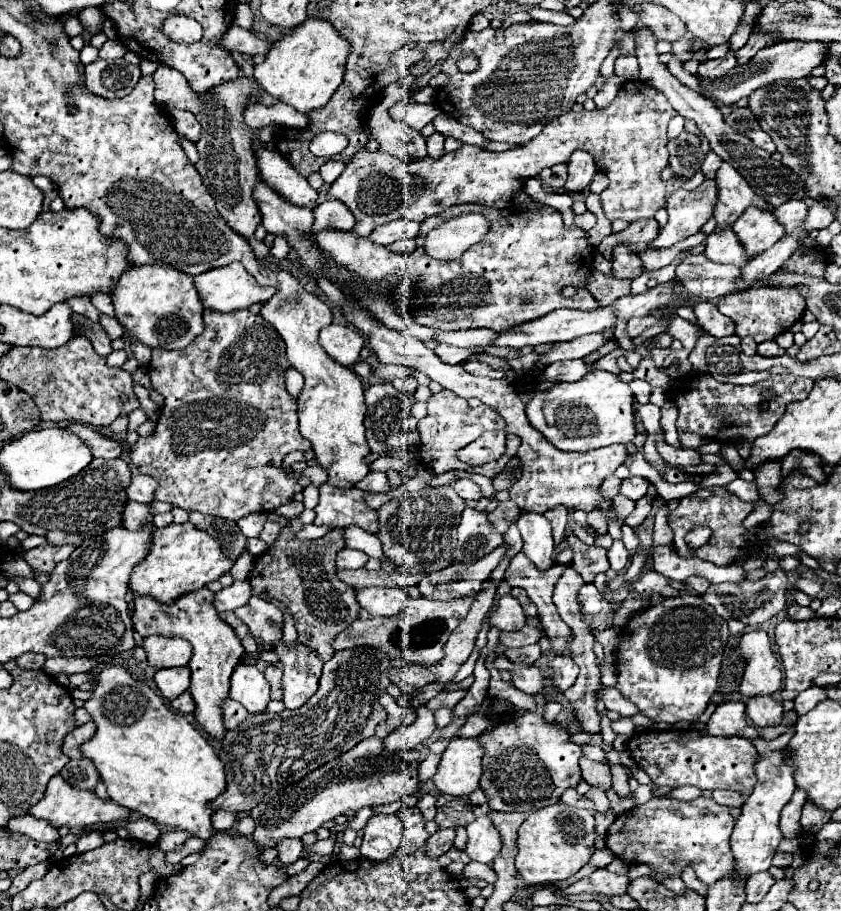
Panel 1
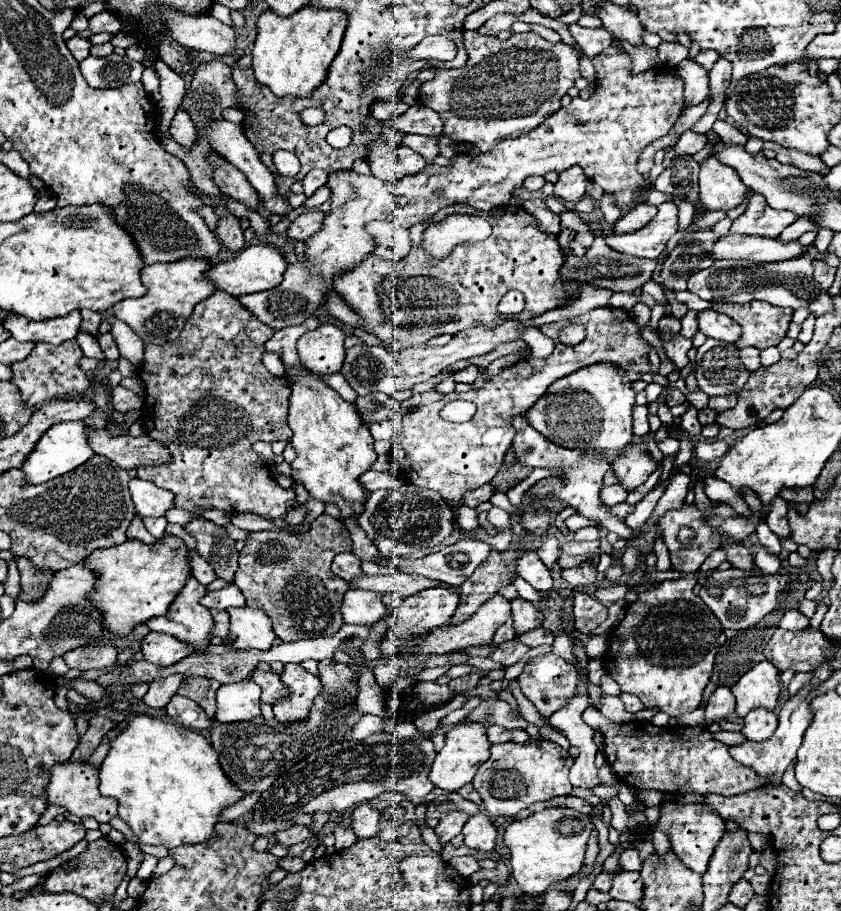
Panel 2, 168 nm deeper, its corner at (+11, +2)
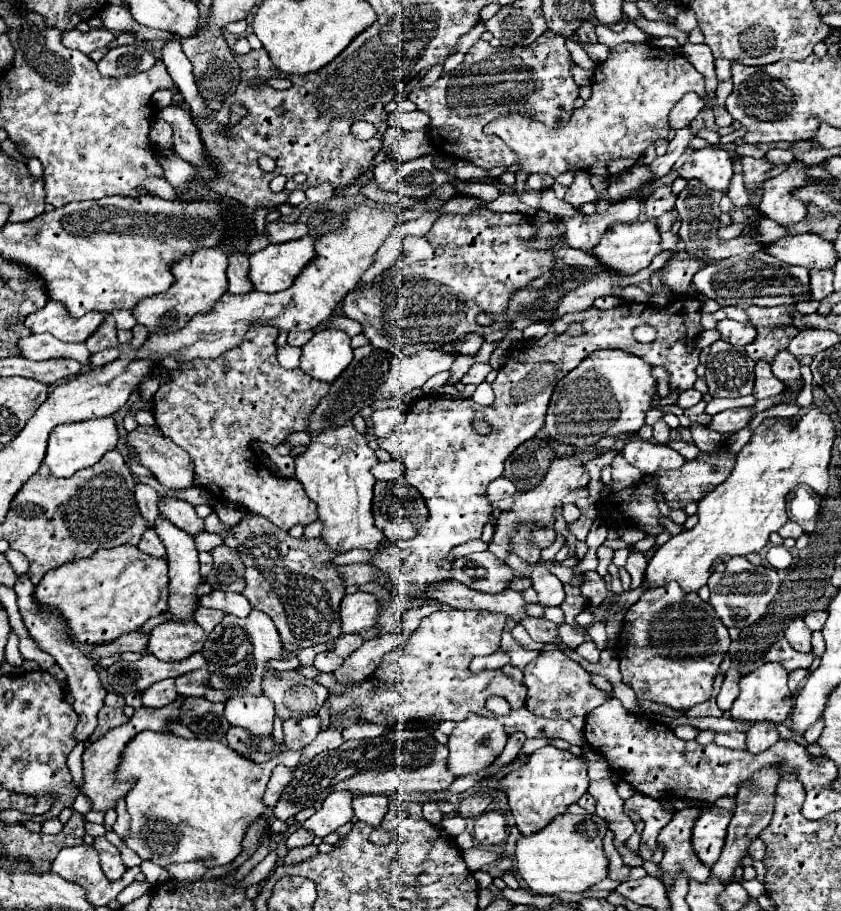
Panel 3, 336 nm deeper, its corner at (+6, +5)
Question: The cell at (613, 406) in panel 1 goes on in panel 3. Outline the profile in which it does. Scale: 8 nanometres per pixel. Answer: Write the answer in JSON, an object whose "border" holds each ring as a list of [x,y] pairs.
{"border":[[[596,351],[590,353],[576,369],[572,369],[554,389],[544,433],[560,443],[568,443],[580,449],[596,443],[596,437],[636,433],[646,411],[652,409],[652,399],[656,395],[656,379],[652,377],[652,365],[644,359],[624,353],[624,351]]]}

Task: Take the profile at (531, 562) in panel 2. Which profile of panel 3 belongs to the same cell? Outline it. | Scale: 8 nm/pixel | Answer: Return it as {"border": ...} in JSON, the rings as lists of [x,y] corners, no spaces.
{"border":[[[542,561],[532,565],[532,587],[538,593],[538,603],[542,607],[560,607],[566,597],[562,581],[554,577]]]}

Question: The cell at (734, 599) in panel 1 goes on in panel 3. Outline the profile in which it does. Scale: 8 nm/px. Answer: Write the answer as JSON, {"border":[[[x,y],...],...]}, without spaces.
{"border":[[[730,557],[724,571],[720,571],[720,573],[714,571],[710,575],[708,587],[712,591],[710,605],[714,607],[720,621],[726,627],[744,629],[744,627],[750,627],[752,623],[756,623],[764,615],[766,607],[770,605],[770,601],[774,599],[774,595],[780,587],[780,579],[778,579],[776,569],[772,569],[772,567],[756,567],[746,557]]]}

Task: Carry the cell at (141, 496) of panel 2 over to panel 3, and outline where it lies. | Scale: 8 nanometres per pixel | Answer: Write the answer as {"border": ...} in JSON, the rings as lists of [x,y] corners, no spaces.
{"border":[[[160,497],[158,509],[170,523],[184,529],[188,535],[196,537],[196,535],[204,533],[204,519],[200,519],[196,515],[196,511],[190,503],[178,501],[174,497]]]}

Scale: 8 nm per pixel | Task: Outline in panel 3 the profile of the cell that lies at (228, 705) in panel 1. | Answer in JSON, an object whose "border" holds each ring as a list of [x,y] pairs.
{"border":[[[196,669],[184,677],[176,677],[176,691],[182,697],[202,697],[208,691],[208,671]]]}

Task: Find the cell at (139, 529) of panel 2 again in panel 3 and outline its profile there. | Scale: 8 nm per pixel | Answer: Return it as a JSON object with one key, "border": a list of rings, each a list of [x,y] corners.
{"border":[[[148,529],[148,531],[144,533],[138,549],[144,551],[144,553],[148,553],[148,555],[152,555],[152,557],[162,557],[162,559],[166,559],[166,549],[164,549],[162,541],[158,539],[158,535],[154,533],[154,529]]]}

